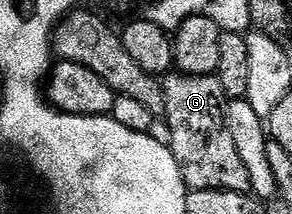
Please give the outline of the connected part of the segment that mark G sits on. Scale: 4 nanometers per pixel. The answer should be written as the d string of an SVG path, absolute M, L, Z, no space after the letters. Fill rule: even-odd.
M169 73L163 76L162 86L164 88L164 100L166 109L163 118L168 119L168 139L167 146L172 149L172 156L178 161L178 169L184 178L184 184L187 185L189 192L193 191L243 191L247 192L251 188L250 173L246 173L246 165L242 165L242 157L238 157L238 149L234 145L234 137L230 137L230 129L226 129L226 117L224 116L224 105L226 96L222 89L222 81L218 81L215 75L182 75L179 73Z

